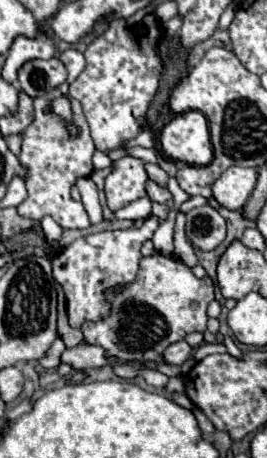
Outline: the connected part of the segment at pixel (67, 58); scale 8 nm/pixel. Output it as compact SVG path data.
M66 49L58 57L66 65L66 69L68 69L68 79L76 79L82 73L82 69L86 67L84 55L80 51L76 51L76 49Z

